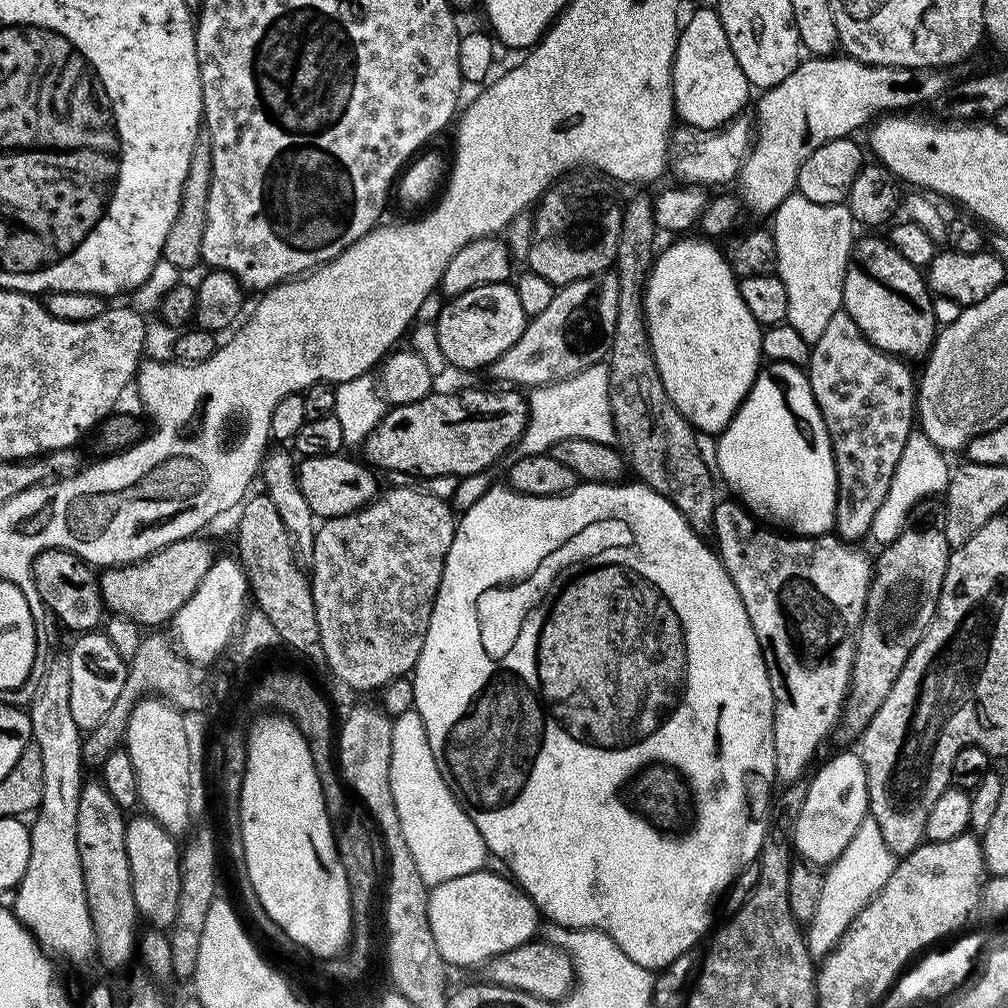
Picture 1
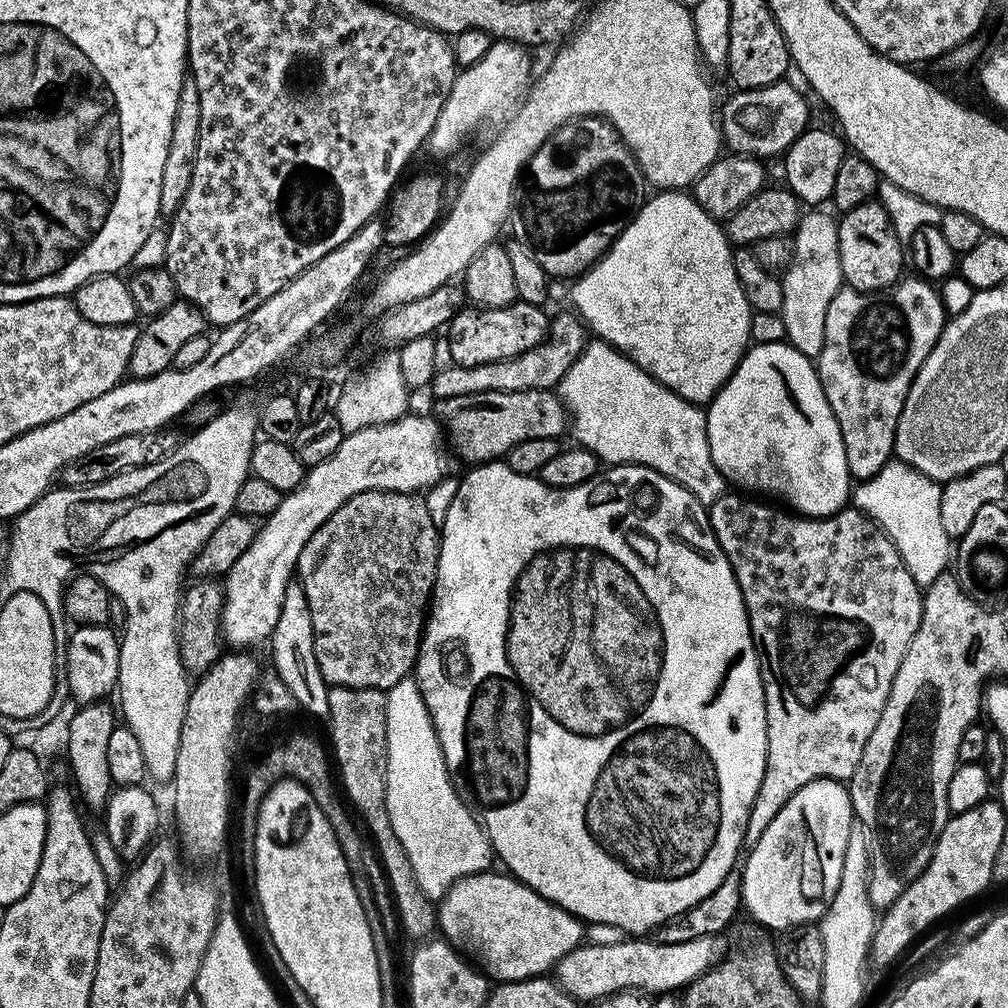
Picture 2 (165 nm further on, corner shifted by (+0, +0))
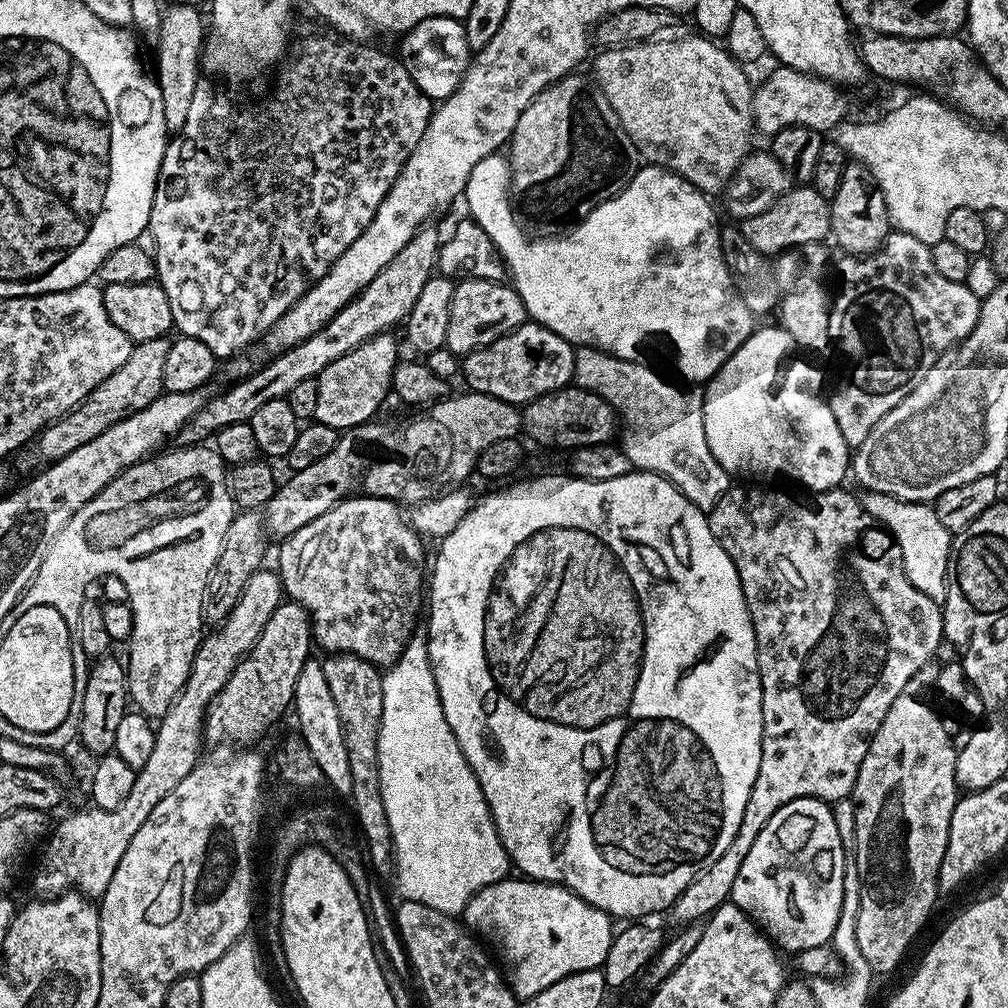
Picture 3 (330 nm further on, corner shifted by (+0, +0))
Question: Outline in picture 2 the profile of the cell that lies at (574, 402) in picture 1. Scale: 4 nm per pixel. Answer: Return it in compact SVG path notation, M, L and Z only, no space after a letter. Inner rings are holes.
M593 339L586 344L584 352L561 378L558 395L568 410L570 432L580 439L577 440L579 447L588 448L605 465L639 464L641 468L653 468L690 490L690 494L694 494L694 498L705 506L718 502L718 498L725 495L724 475L718 466L714 466L714 458L710 454L705 409L674 394L666 385L659 384L653 376L643 372L633 360L617 352L605 340Z

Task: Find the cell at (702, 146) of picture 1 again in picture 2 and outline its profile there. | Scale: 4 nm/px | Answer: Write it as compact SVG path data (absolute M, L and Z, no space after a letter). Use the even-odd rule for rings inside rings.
M781 79L776 84L766 85L765 88L746 89L733 91L733 96L728 101L723 101L718 112L720 121L720 135L723 143L728 144L733 153L742 156L757 158L779 157L788 151L789 146L809 127L808 100L792 84L787 84L787 79Z

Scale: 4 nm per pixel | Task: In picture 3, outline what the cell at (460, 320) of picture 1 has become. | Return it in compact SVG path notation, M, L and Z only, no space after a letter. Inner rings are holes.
M526 322L522 326L518 326L513 330L513 332L506 333L505 336L502 336L490 342L485 348L476 348L474 351L463 357L462 360L462 376L464 372L464 380L469 389L473 392L481 392L484 395L493 396L496 399L500 399L504 403L510 403L515 406L523 406L531 402L534 398L538 398L542 394L550 394L551 392L557 392L559 388L567 388L573 383L574 380L574 362L576 361L576 348L568 340L562 339L558 334L554 334L554 330L550 330L546 326L535 322Z

